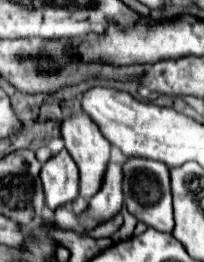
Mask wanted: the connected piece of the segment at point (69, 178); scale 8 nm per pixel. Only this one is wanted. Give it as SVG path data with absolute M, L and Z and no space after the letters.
M60 150L42 166L40 178L50 210L70 204L78 196L78 168L66 150Z

